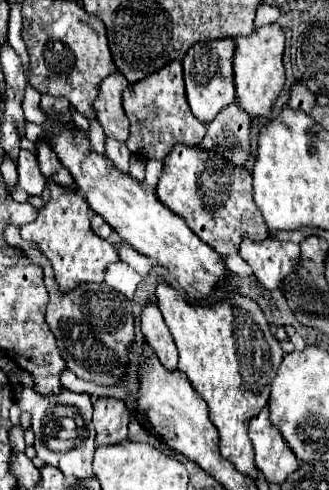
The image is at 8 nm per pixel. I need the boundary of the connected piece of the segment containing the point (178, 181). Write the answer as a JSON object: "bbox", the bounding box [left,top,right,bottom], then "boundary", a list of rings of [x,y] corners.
{"bbox":[155,144,269,256],"boundary":[[[177,144],[171,150],[163,160],[163,174],[155,194],[163,206],[181,216],[187,226],[221,256],[237,254],[243,238],[261,242],[269,234],[269,228],[253,202],[249,170],[229,164],[219,154],[205,152],[199,146]]]}

